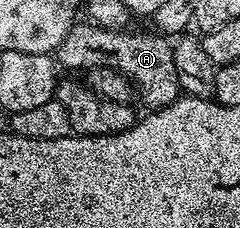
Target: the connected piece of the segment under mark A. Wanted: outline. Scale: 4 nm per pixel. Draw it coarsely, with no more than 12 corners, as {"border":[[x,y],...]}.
{"border":[[73,23],[65,72],[121,71],[145,108],[181,98],[173,44],[148,31]]}

